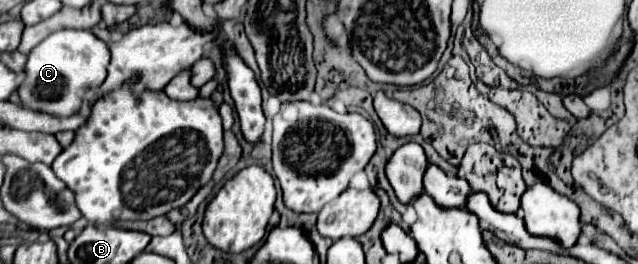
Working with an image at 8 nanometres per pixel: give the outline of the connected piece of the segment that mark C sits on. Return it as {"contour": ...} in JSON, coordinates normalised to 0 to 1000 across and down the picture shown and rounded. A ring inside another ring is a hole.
{"contour":[[[91,114],[72,152],[66,152],[44,205],[41,280],[34,288],[34,341],[28,341],[31,371],[41,409],[53,409],[88,439],[110,439],[113,424],[129,409],[129,356],[163,311],[169,235],[169,174],[160,152],[154,152],[141,114]]]}

